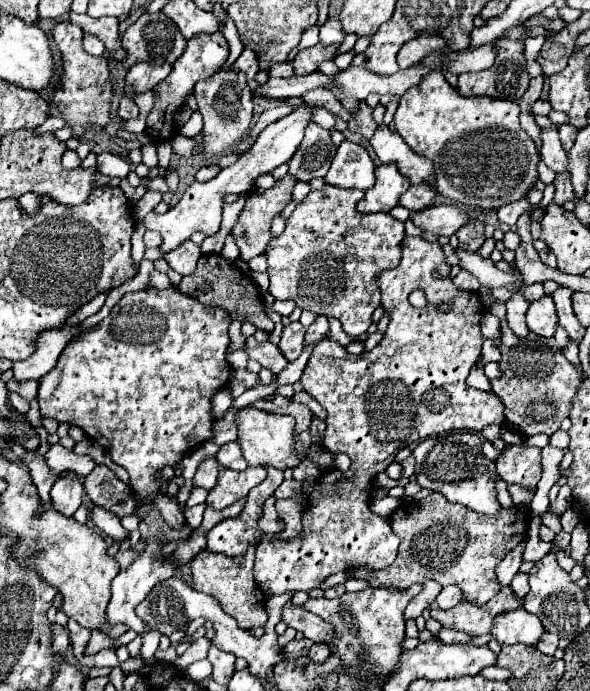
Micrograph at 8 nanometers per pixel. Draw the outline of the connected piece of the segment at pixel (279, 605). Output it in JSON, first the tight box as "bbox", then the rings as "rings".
{"bbox":[267,592,291,626],"rings":[[[291,592],[289,594],[281,594],[281,596],[271,596],[269,600],[267,600],[267,614],[269,614],[269,620],[267,620],[267,624],[271,624],[271,626],[275,626],[279,620],[281,620],[281,610],[283,610],[283,606],[291,600]]]}

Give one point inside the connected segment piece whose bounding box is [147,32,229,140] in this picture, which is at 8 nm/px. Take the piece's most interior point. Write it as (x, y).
(205, 53)

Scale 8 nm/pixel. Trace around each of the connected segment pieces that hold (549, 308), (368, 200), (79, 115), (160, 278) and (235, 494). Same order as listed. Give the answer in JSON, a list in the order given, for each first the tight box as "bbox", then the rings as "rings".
[{"bbox":[527,296,557,336],"rings":[[[543,296],[535,302],[529,304],[527,310],[527,326],[531,332],[539,336],[553,336],[555,326],[557,326],[557,314],[555,314],[555,304],[551,296]]]},{"bbox":[357,164,411,212],"rings":[[[381,164],[375,168],[375,186],[369,188],[363,200],[357,202],[359,212],[389,212],[397,206],[397,200],[403,192],[409,190],[411,182],[399,174],[399,170],[391,164]]]},{"bbox":[49,22,113,138],"rings":[[[61,22],[53,28],[53,40],[63,56],[63,78],[61,78],[61,86],[51,94],[49,114],[65,118],[73,128],[73,138],[81,138],[85,134],[85,124],[107,126],[111,122],[109,110],[111,110],[113,88],[109,84],[107,60],[87,54],[81,48],[83,36],[85,32],[79,26],[69,22]]]},{"bbox":[151,270,173,290],"rings":[[[153,270],[153,272],[151,272],[151,286],[163,290],[163,288],[171,288],[173,284],[171,284],[171,280],[169,280],[167,274],[163,274],[163,272],[159,272],[159,270]]]},{"bbox":[207,466,267,510],"rings":[[[263,466],[247,468],[245,472],[235,472],[229,468],[223,468],[217,480],[217,486],[209,492],[207,504],[215,510],[223,510],[231,506],[233,502],[245,498],[253,486],[257,486],[267,476],[267,470]]]}]

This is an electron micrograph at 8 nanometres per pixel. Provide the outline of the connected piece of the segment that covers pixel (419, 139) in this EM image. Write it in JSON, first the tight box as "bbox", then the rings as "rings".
{"bbox":[395,72,539,210],"rings":[[[441,72],[423,76],[419,86],[413,86],[403,94],[399,102],[399,114],[395,114],[397,132],[405,138],[409,148],[423,158],[433,160],[437,170],[437,192],[457,204],[471,208],[497,210],[511,204],[535,184],[539,152],[533,146],[529,134],[519,126],[519,104],[507,100],[495,100],[487,96],[461,96],[459,90],[451,88]]]}

